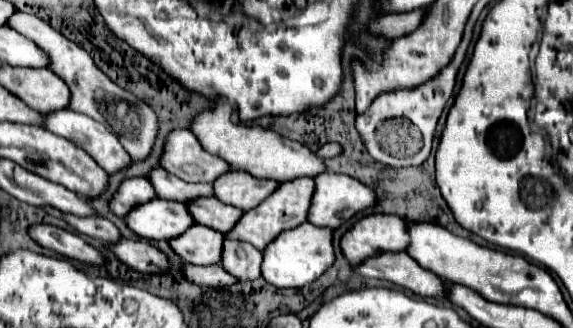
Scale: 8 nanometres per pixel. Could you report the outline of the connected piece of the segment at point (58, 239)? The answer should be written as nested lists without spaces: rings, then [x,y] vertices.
[[[34,225],[34,227],[30,227],[30,237],[44,249],[50,249],[58,255],[80,261],[84,265],[96,267],[96,265],[104,265],[104,261],[106,261],[104,255],[98,249],[94,249],[92,245],[88,245],[84,239],[80,239],[78,235],[68,233],[60,227],[54,227],[54,225]]]

